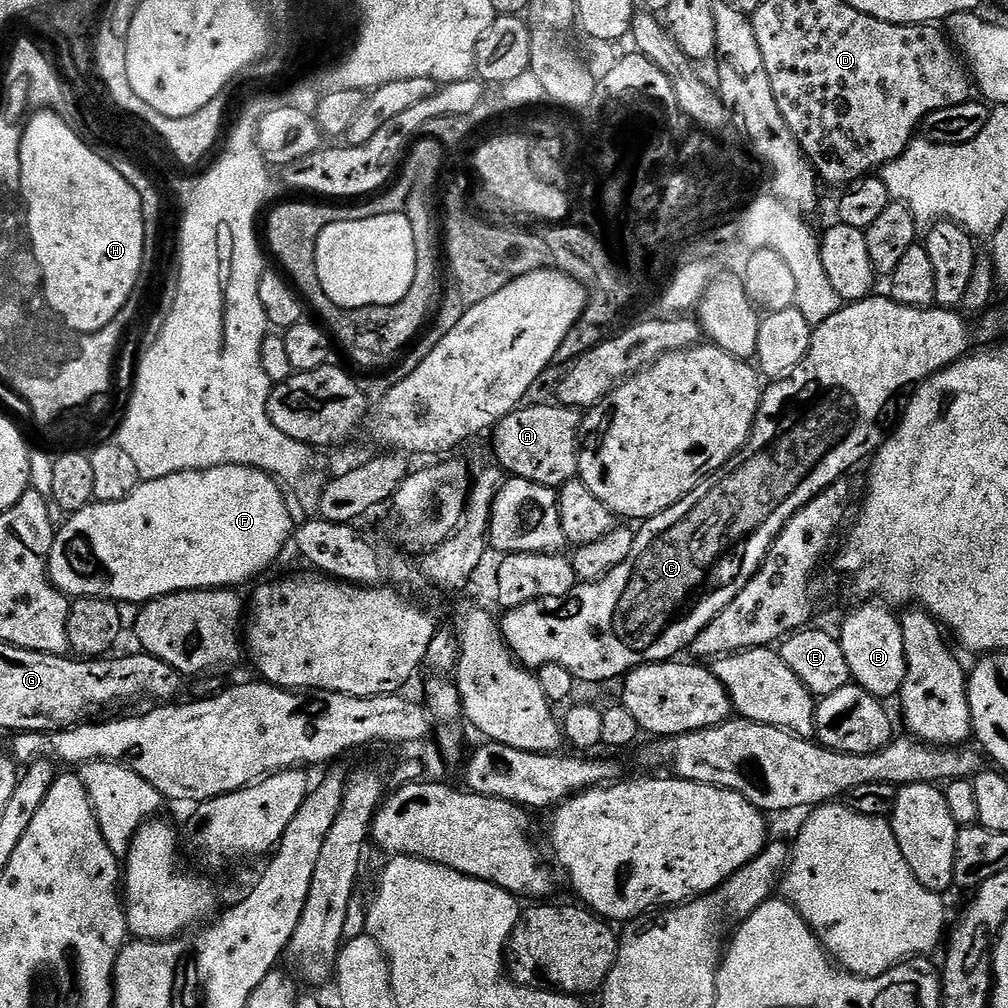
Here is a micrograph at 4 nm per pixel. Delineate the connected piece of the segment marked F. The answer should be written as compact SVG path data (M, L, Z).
M214 466L201 472L179 472L170 474L166 478L143 481L126 498L118 502L106 502L101 504L93 502L87 504L82 510L71 513L64 525L59 525L52 541L52 549L48 555L48 578L52 585L69 598L89 596L90 598L102 598L123 602L125 605L136 604L143 606L149 600L157 600L159 596L168 596L172 592L193 592L195 588L227 588L235 589L235 584L244 584L247 580L255 581L259 572L264 572L280 556L280 551L290 544L293 539L294 523L292 524L292 512L284 501L285 493L281 485L266 472L259 472L257 468L246 466Z

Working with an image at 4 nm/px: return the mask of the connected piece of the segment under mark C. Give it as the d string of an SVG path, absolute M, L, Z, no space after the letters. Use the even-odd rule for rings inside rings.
M873 294L864 300L845 303L837 312L830 314L830 318L826 318L821 324L815 325L812 329L812 341L806 358L802 358L802 362L798 362L798 366L794 366L794 370L790 370L785 376L773 379L769 383L772 385L769 388L767 385L763 389L760 397L760 409L756 415L752 432L748 436L748 441L718 471L712 472L705 480L700 481L698 486L694 486L694 490L690 490L690 494L686 494L686 498L682 498L674 506L662 510L662 514L643 521L636 532L636 541L630 550L630 558L626 558L626 562L614 566L614 570L610 570L600 580L577 583L576 587L570 590L570 594L559 602L554 598L535 600L521 608L509 608L503 613L504 620L502 616L499 625L512 655L529 670L539 670L547 664L557 664L558 666L566 666L566 670L570 670L577 681L584 683L585 680L588 684L600 684L603 680L617 679L616 681L619 681L627 676L633 668L641 668L643 664L671 661L673 658L679 657L676 655L683 648L684 651L691 649L694 638L698 638L700 631L719 612L726 610L726 606L730 606L730 602L734 602L734 598L738 598L742 586L746 586L746 582L752 579L752 575L758 571L760 565L768 557L773 542L786 526L786 522L790 522L793 514L802 510L802 506L810 503L819 492L825 492L834 482L845 479L849 475L847 472L855 464L862 463L864 459L865 463L875 453L876 449L884 443L886 432L880 429L880 415L883 414L884 407L903 388L909 387L908 389L911 389L928 379L929 376L934 375L934 373L949 368L951 364L964 359L969 348L968 328L964 325L963 318L965 319L959 311L950 308L939 306L915 308L914 306L899 304L897 300L892 299L891 295L879 296L879 294Z

